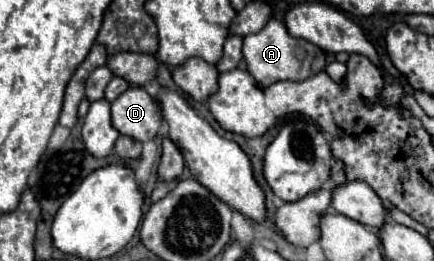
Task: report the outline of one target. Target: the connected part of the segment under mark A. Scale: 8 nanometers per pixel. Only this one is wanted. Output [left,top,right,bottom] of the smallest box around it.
[244,18,326,86]

